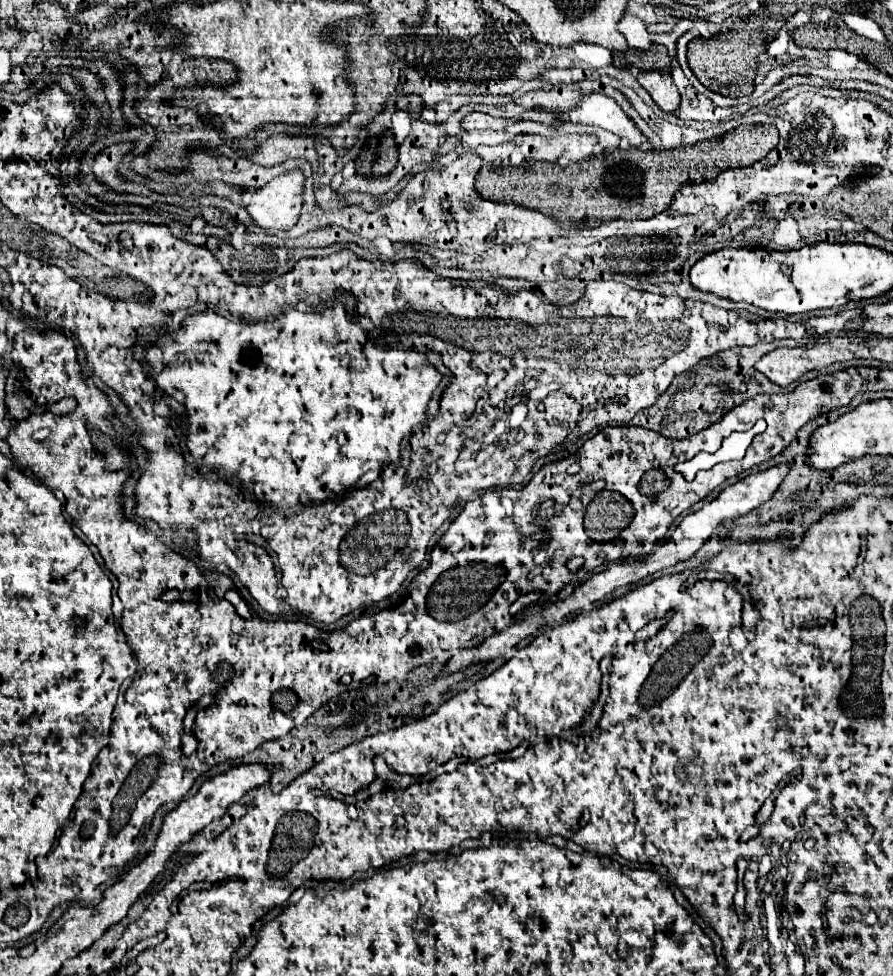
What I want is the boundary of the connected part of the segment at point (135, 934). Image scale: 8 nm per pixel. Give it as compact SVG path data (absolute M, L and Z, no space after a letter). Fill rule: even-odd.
M168 891L168 906L167 897L154 897L152 903L146 908L140 918L131 924L129 924L118 940L116 949L122 945L122 947L128 947L128 951L132 949L138 942L157 935L161 931L166 931L166 923L170 919L171 903L179 897L181 891Z

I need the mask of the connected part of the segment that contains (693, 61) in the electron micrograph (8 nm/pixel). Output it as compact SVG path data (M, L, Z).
M758 11L756 15L750 15L748 19L744 19L738 29L720 33L712 39L702 39L702 37L692 39L688 43L688 61L690 61L692 73L700 79L704 87L708 87L714 93L724 95L724 91L728 91L730 87L750 87L750 91L744 91L744 93L752 93L758 57L776 39L776 33L784 27L786 19L788 17L774 17L770 13Z

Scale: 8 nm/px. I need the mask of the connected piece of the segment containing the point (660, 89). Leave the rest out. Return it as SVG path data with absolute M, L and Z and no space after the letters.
M642 71L638 75L638 83L652 95L654 103L666 111L674 113L680 109L680 93L672 83L672 75L664 71Z

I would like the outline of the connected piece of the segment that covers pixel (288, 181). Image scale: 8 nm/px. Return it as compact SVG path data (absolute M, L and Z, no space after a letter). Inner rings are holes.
M296 169L256 191L246 207L252 223L270 231L292 229L302 209L302 183L304 175Z

